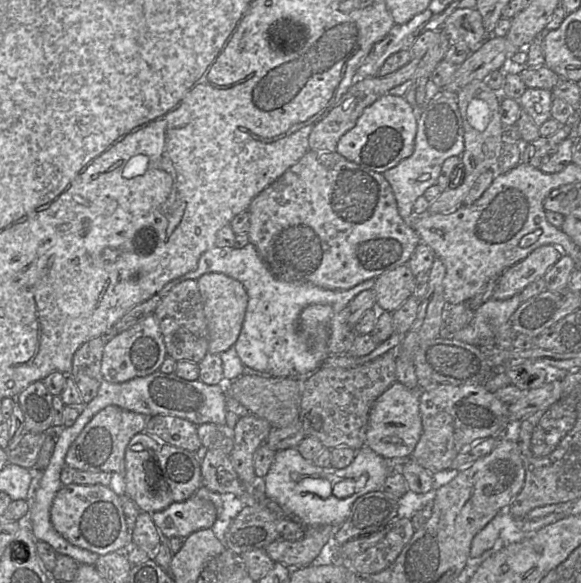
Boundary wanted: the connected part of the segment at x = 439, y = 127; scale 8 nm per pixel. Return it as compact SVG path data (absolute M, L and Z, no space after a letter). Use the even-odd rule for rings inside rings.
M432 80L426 84L427 103L418 111L417 133L415 136L415 145L412 155L399 162L395 167L383 173L385 179L391 185L393 190L399 215L405 219L414 211L415 201L424 195L424 192L431 186L437 184L443 162L451 156L461 156L464 151L464 130L462 118L458 107L457 93L441 91ZM422 174L429 174L429 178L420 181Z

